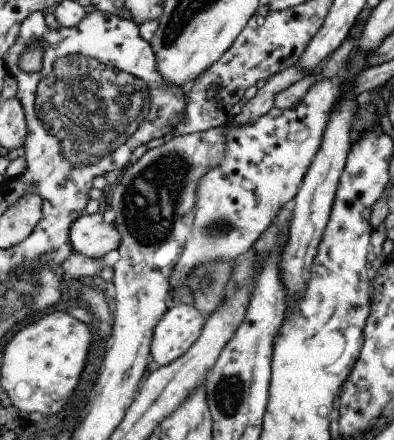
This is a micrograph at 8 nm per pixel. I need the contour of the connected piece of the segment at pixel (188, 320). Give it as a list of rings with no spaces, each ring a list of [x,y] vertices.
[[[181,303],[169,309],[155,328],[152,360],[165,367],[181,358],[199,340],[206,322],[193,303]]]

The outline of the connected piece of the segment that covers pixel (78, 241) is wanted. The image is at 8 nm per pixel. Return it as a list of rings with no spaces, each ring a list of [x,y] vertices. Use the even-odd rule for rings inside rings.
[[[95,213],[83,215],[71,225],[70,241],[75,253],[103,258],[109,252],[118,250],[123,236],[114,223],[105,222],[103,215]]]

